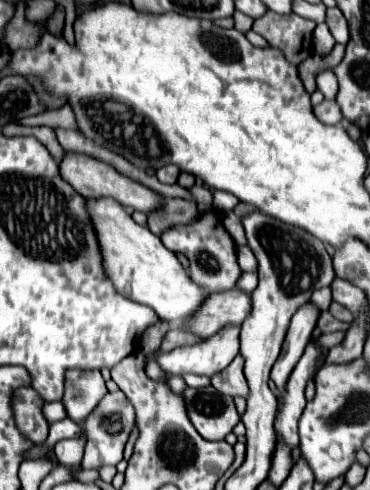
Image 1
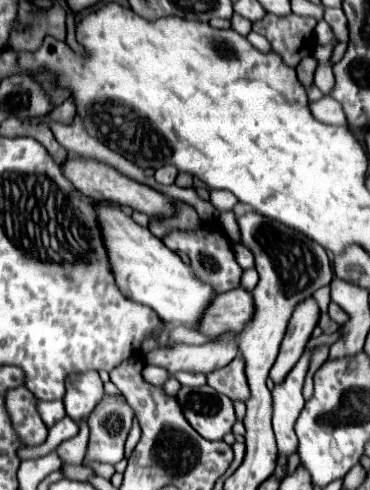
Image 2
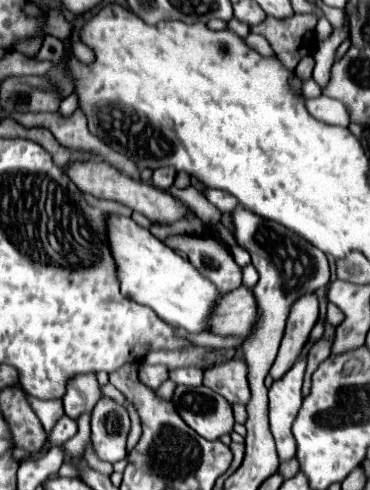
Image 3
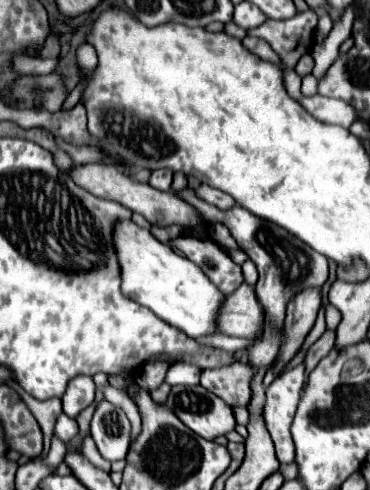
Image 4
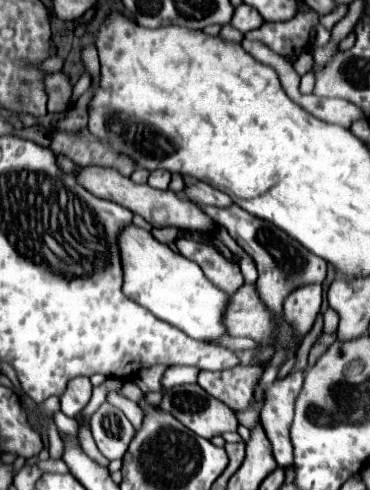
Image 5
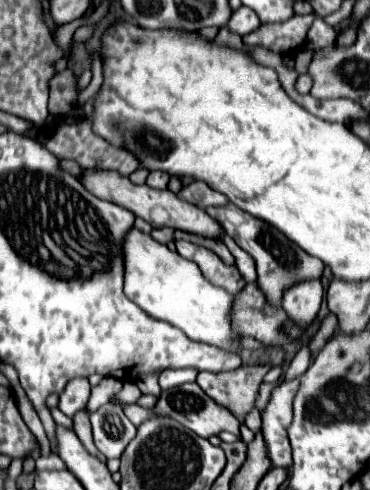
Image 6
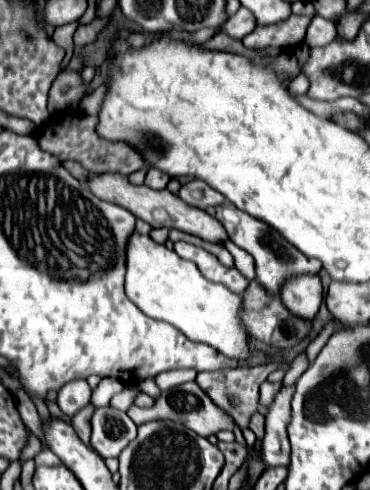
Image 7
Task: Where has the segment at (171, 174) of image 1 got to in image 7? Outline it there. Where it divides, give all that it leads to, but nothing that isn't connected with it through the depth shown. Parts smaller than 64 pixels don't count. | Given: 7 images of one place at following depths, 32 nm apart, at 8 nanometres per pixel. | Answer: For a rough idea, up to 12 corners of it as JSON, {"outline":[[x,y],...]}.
{"outline":[[150,168],[144,184],[156,190],[166,188],[170,176]]}

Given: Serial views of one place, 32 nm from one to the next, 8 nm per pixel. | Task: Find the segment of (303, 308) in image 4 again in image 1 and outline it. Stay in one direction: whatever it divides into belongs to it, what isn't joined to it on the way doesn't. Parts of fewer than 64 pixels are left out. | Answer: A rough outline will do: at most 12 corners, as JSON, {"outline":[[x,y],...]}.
{"outline":[[308,302],[292,318],[274,368],[280,394],[312,336],[318,308]]}

